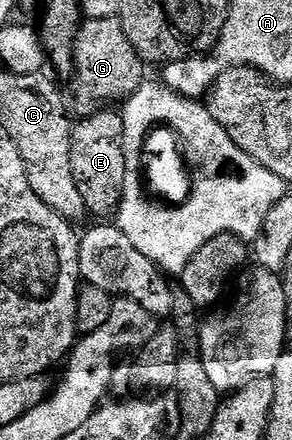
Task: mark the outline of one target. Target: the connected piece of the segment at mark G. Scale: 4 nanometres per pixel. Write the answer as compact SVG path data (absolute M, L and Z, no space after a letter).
M118 18L86 20L79 32L79 38L75 40L73 68L75 89L85 102L91 103L94 99L126 101L144 83L143 68L144 59L130 43Z

